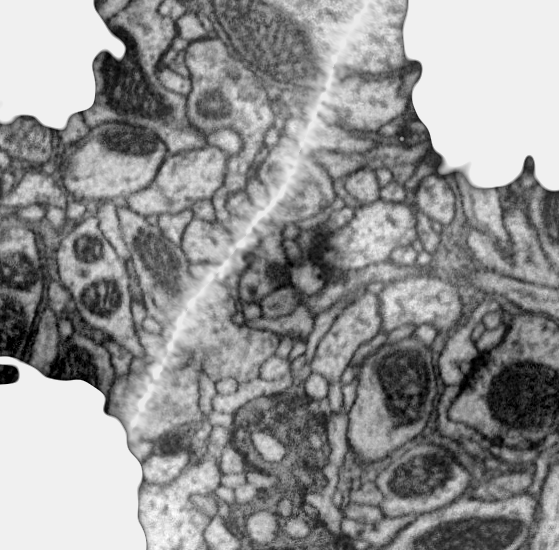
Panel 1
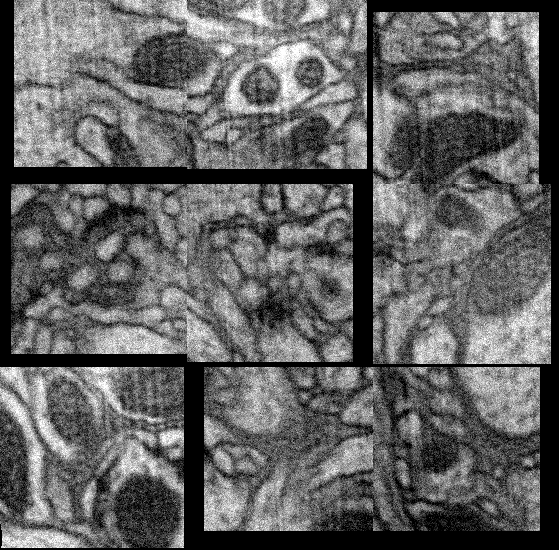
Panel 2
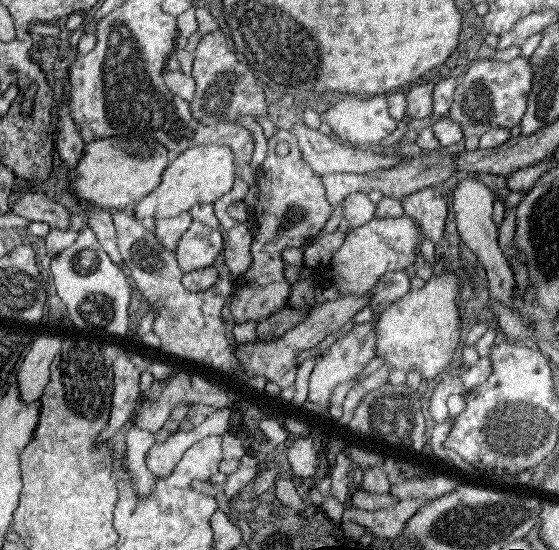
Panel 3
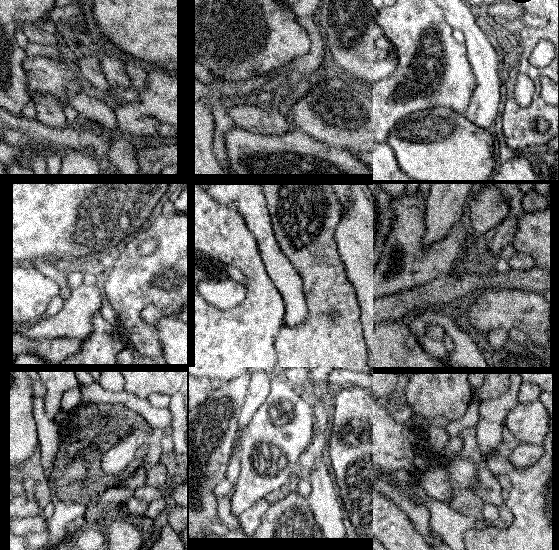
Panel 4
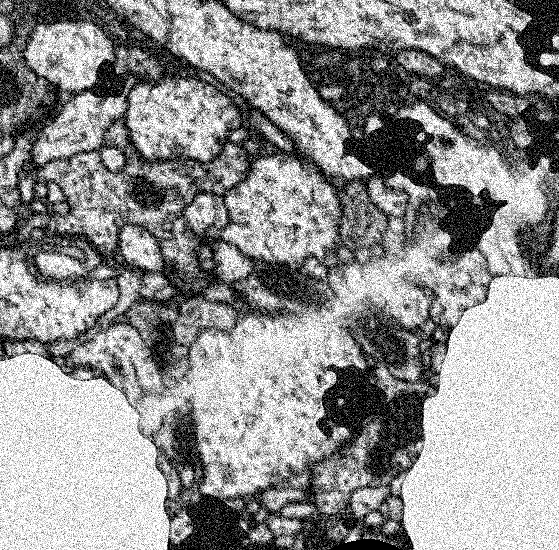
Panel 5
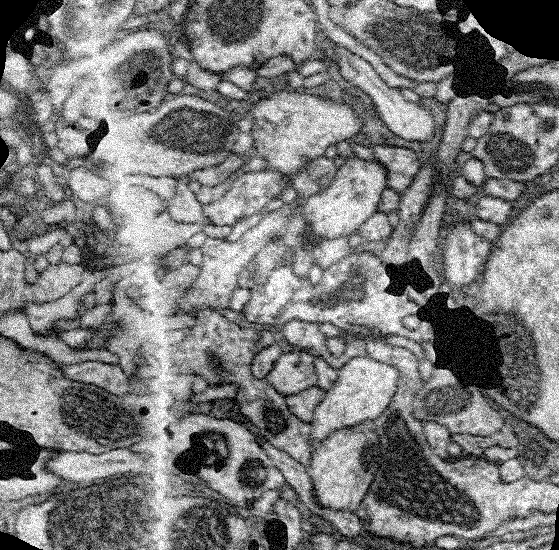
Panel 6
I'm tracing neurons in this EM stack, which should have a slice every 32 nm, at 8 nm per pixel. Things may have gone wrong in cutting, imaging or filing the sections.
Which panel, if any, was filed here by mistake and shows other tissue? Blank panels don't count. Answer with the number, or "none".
5

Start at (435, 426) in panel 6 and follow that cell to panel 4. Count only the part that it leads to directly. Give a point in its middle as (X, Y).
(383, 69)

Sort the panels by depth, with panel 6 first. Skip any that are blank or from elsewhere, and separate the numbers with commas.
6, 3, 2, 1, 4

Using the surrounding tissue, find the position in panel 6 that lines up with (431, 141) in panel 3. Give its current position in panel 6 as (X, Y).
(463, 183)

